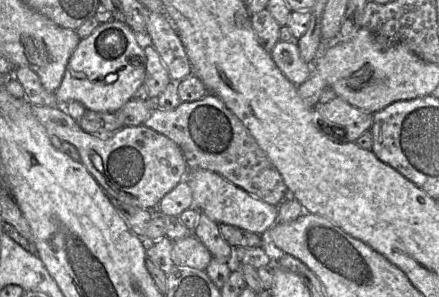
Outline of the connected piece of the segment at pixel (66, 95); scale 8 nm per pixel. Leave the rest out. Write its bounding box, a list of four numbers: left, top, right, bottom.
[55,20,146,113]

